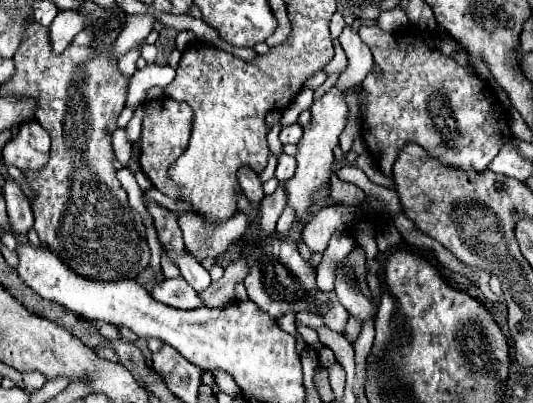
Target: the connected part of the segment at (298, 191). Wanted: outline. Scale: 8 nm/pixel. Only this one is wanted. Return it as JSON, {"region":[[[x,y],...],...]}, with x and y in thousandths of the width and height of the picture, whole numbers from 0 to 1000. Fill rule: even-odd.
{"region":[[[627,211],[600,246],[593,246],[585,270],[582,270],[585,300],[570,320],[570,335],[567,335],[567,345],[559,355],[559,385],[555,385],[559,414],[555,414],[555,429],[552,429],[552,439],[544,449],[537,449],[540,509],[552,514],[559,553],[578,548],[578,533],[582,533],[578,514],[582,514],[585,479],[619,449],[623,404],[627,404],[623,370],[634,360],[634,340],[638,340],[638,330],[645,325],[645,315],[653,305],[653,256],[649,256],[649,236],[645,231],[649,231],[645,216],[630,216]]]}

